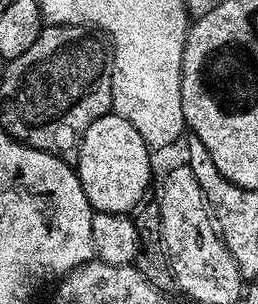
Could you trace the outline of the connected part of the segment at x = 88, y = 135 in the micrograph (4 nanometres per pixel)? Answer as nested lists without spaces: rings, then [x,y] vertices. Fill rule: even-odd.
[[[114,111],[94,121],[89,127],[89,131],[85,131],[79,144],[77,172],[81,187],[89,199],[92,210],[96,213],[130,214],[147,197],[145,196],[147,188],[153,181],[150,152],[146,143],[141,139],[141,135],[137,135],[137,127],[133,127],[133,123],[121,119]]]

